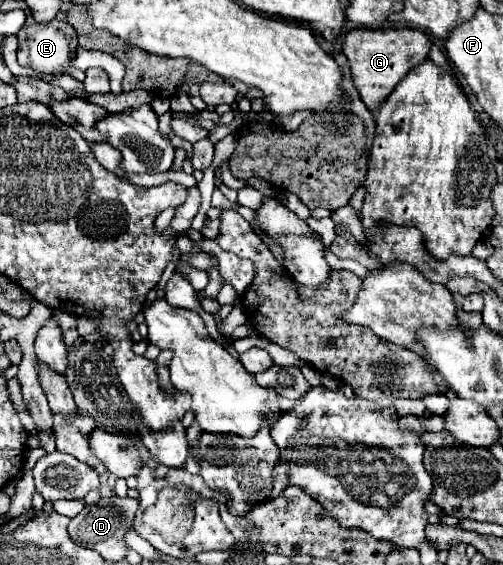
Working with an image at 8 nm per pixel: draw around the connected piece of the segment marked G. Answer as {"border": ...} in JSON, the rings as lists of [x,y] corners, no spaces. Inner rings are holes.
{"border":[[[355,28],[345,34],[343,54],[349,60],[353,84],[359,90],[361,100],[373,114],[377,114],[381,102],[393,92],[397,82],[413,66],[417,66],[421,60],[427,58],[429,46],[431,46],[431,42],[429,42],[427,34],[419,28],[401,28],[401,30],[397,30],[397,28],[381,28],[381,30]]]}

